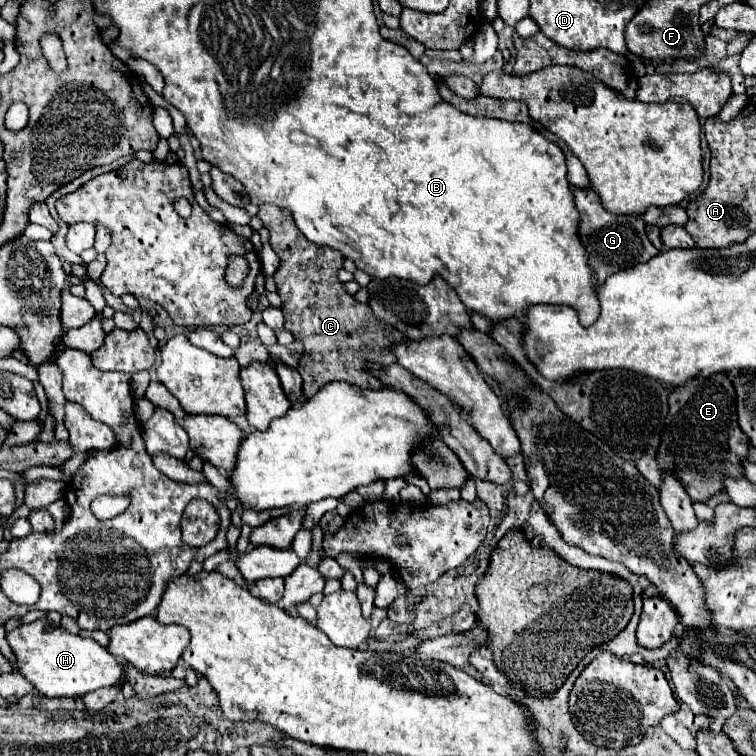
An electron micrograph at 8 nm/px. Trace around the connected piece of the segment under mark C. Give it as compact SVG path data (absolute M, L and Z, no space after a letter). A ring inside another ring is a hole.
M262 205L258 217L264 225L272 225L270 245L280 257L274 281L284 303L284 327L304 345L304 355L298 365L298 373L304 379L304 397L310 399L318 387L324 387L330 381L348 381L360 387L382 387L376 377L370 377L370 373L364 371L364 361L378 361L384 365L394 363L390 343L404 339L404 333L376 319L368 303L360 305L344 291L344 285L336 277L336 271L342 267L342 253L332 247L310 243L302 231L298 231L290 211ZM310 287L318 287L318 291L310 291Z

